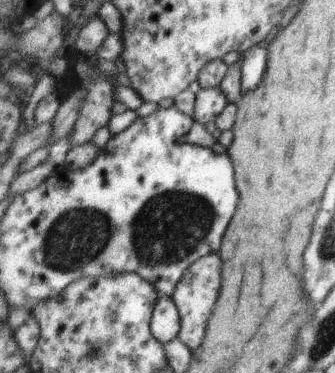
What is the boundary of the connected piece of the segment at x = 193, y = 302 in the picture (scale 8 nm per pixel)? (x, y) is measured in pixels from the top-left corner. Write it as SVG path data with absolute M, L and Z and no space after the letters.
M209 255L209 257L198 259L187 268L172 295L181 314L179 339L183 339L183 343L187 343L191 349L199 347L205 339L205 329L213 315L213 309L221 291L221 269L223 269L223 261L219 255Z

